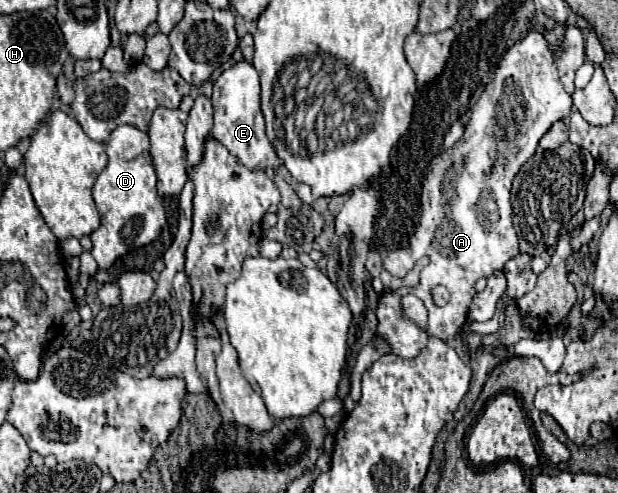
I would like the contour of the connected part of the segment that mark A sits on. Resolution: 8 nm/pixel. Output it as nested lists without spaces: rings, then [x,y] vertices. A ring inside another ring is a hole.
[[[530,31],[500,59],[492,81],[486,85],[470,115],[464,135],[430,161],[420,195],[420,223],[408,247],[392,249],[382,257],[384,269],[400,279],[406,277],[418,261],[426,261],[416,287],[400,287],[398,291],[382,293],[378,299],[376,337],[386,341],[394,355],[416,357],[428,341],[428,335],[436,335],[442,341],[454,339],[466,321],[468,305],[476,295],[474,285],[478,277],[492,275],[520,253],[512,223],[512,181],[520,167],[534,155],[542,135],[556,121],[568,117],[570,109],[572,97],[558,79],[548,41],[542,33]],[[436,285],[444,285],[450,293],[444,307],[432,301],[432,289]],[[406,293],[414,293],[424,301],[428,309],[426,333],[416,325],[406,325],[398,303]]]

